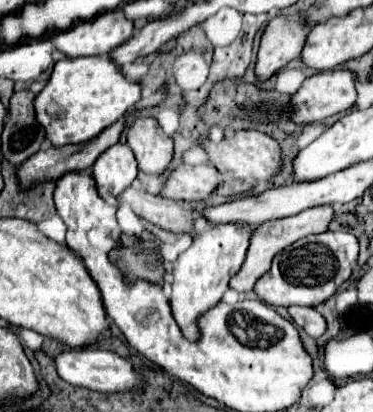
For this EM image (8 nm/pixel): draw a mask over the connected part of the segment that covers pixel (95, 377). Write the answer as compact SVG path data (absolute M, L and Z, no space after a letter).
M71 349L71 351L61 351L55 357L55 369L57 375L75 385L75 387L87 387L99 393L115 393L115 391L127 391L127 389L137 389L143 387L143 379L135 373L131 363L117 353L111 351L101 351L101 349Z

